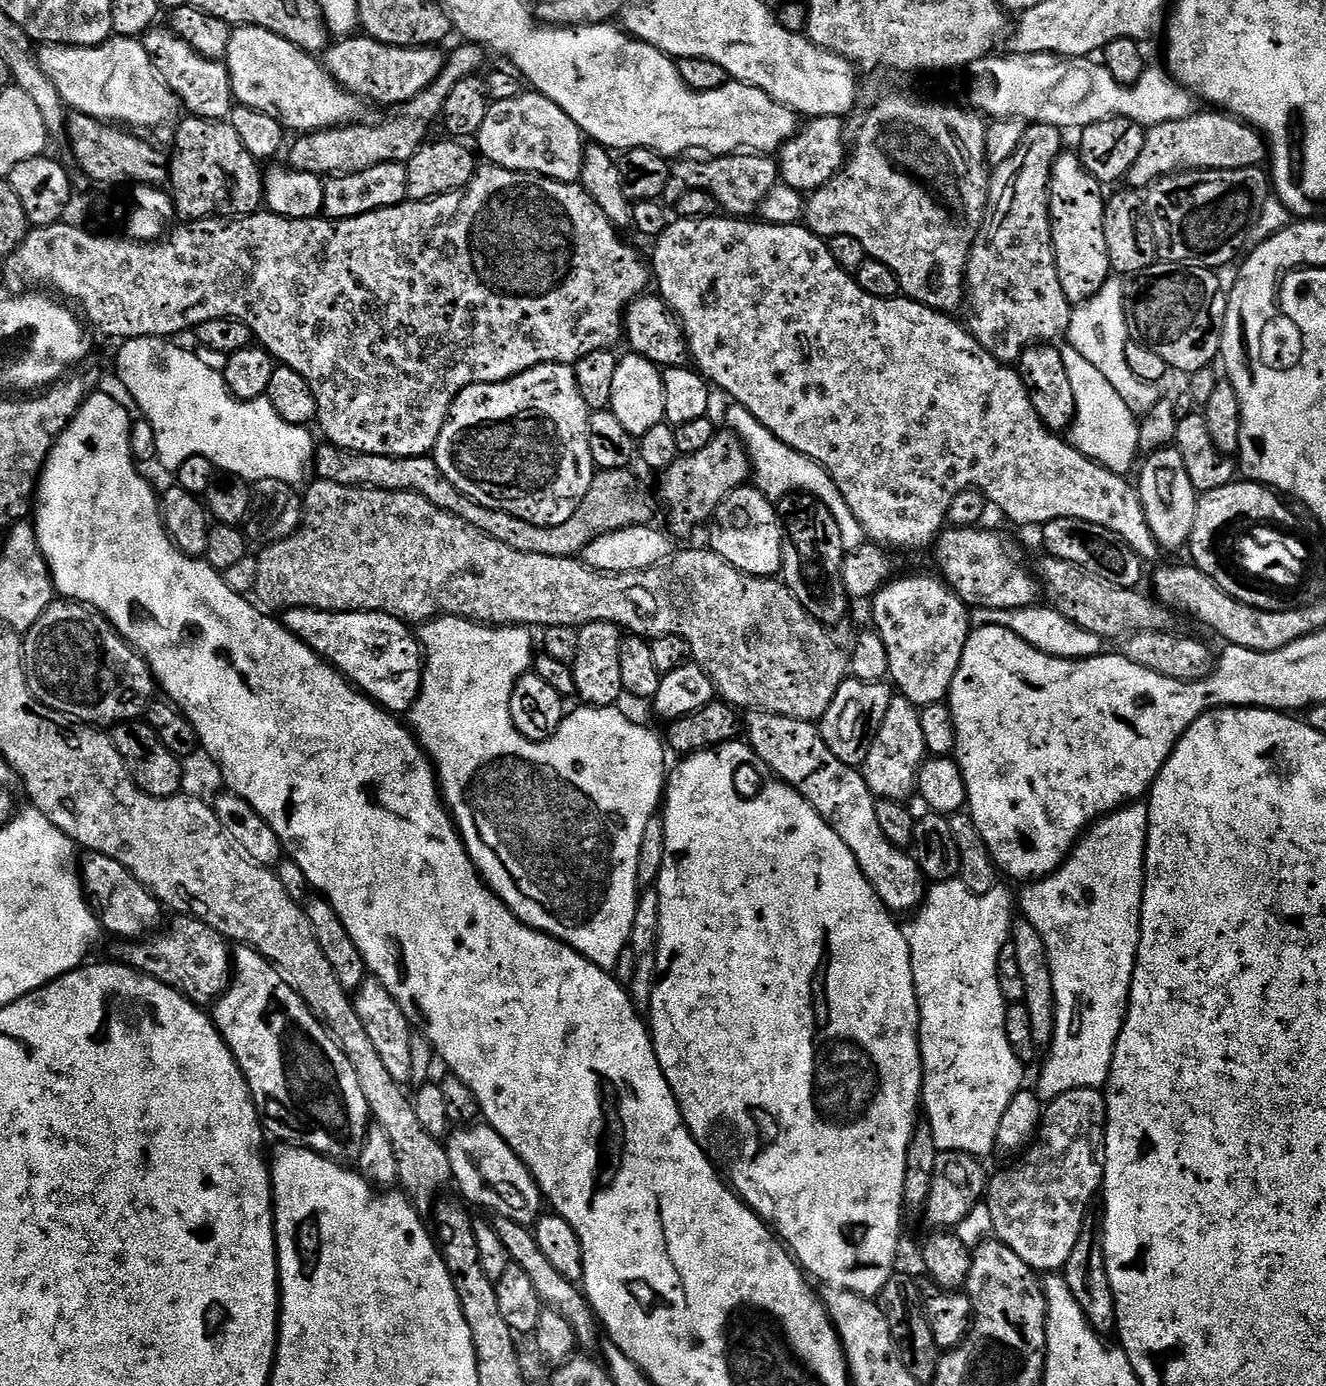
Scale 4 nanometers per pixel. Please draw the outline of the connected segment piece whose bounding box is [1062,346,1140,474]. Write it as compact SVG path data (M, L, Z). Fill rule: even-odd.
M1068 346L1062 353L1066 373L1070 376L1076 399L1076 416L1070 427L1071 443L1082 455L1090 457L1104 468L1128 474L1140 452L1138 416L1126 406L1105 375L1093 363L1088 362L1078 350Z

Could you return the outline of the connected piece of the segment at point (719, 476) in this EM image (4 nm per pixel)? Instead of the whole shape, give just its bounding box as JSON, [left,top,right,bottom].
[660,430,749,537]

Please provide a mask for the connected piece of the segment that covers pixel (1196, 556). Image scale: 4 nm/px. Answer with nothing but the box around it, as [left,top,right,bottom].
[1188,480,1298,612]

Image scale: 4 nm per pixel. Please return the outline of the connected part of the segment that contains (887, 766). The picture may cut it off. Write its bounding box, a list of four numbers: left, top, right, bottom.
[862,695,928,801]

